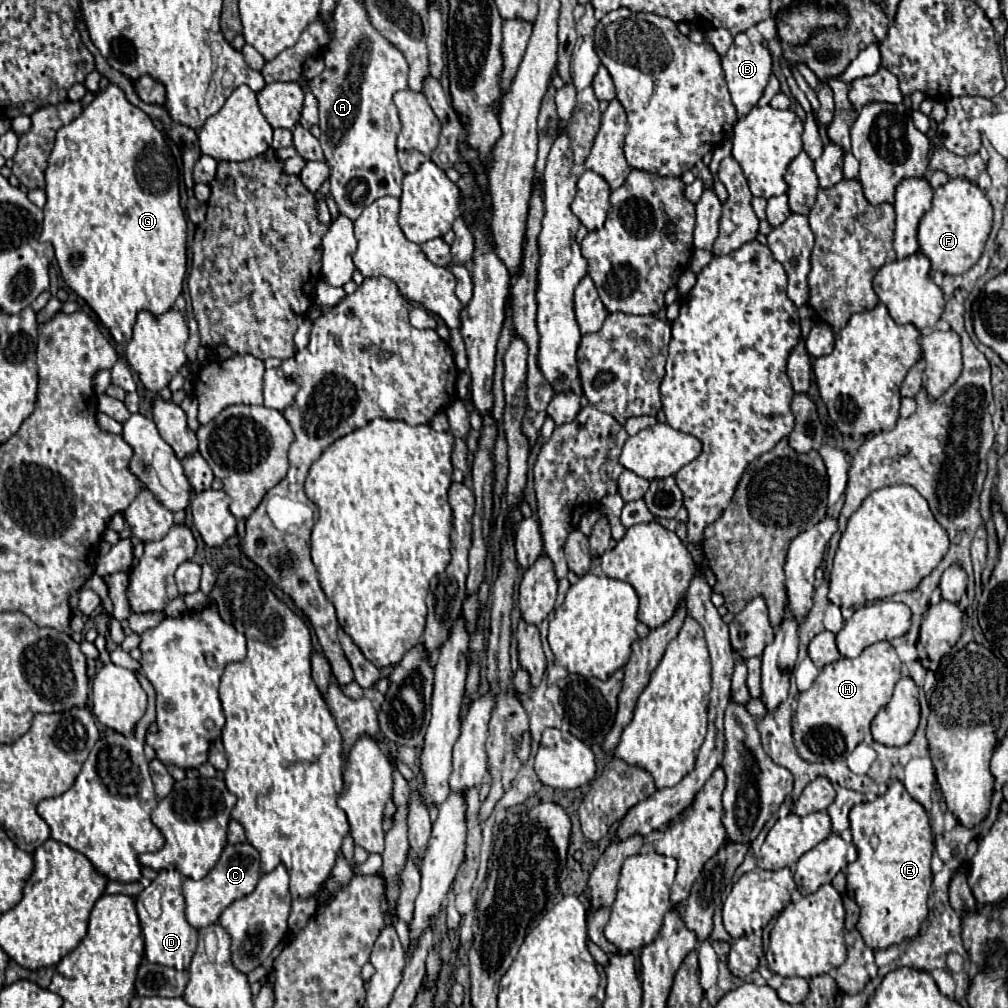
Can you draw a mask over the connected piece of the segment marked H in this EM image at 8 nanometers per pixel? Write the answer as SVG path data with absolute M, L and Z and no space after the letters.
M875 642L869 648L865 648L857 658L839 658L833 664L827 664L813 686L797 696L797 710L793 714L793 740L795 746L807 762L829 762L829 760L845 760L851 750L865 738L869 732L871 720L875 714L891 700L893 688L901 678L901 660L895 652L895 648L885 642Z

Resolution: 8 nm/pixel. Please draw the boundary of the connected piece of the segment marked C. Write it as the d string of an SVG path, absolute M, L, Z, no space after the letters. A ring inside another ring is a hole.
M227 844L219 862L215 864L215 868L199 882L187 878L183 882L183 894L185 894L185 916L187 916L187 922L201 930L201 928L207 928L211 924L215 924L221 916L221 912L235 900L251 894L257 886L261 878L261 872L259 872L259 852L249 844Z

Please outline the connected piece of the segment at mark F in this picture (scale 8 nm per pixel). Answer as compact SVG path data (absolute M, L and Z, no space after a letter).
M951 178L947 184L935 188L931 210L921 218L917 232L919 254L929 258L931 276L935 272L941 274L967 272L983 254L991 222L993 222L991 204L977 184L965 178Z

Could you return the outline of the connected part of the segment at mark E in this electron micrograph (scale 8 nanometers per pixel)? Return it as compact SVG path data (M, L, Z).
M895 780L889 784L887 794L877 796L873 802L857 804L851 814L851 832L853 844L857 846L857 860L845 868L847 892L855 898L861 908L861 918L857 922L857 930L861 932L865 944L871 950L885 950L887 946L895 946L895 942L905 942L907 938L917 938L921 926L927 920L927 900L931 892L931 854L933 854L933 834L929 826L927 812L919 802L915 802L905 786Z

